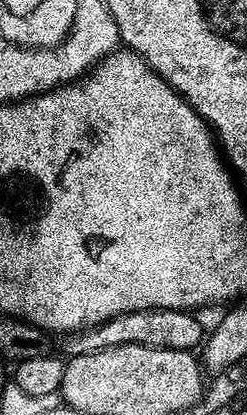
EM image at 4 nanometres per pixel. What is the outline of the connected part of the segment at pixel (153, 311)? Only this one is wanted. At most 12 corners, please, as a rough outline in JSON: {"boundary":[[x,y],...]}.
{"boundary":[[150,308],[64,335],[68,357],[140,344],[190,352],[198,315]]}

